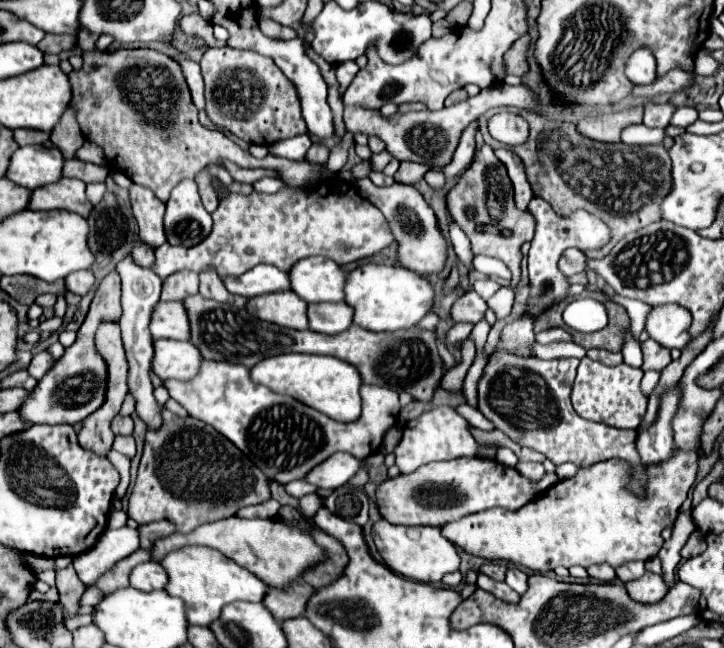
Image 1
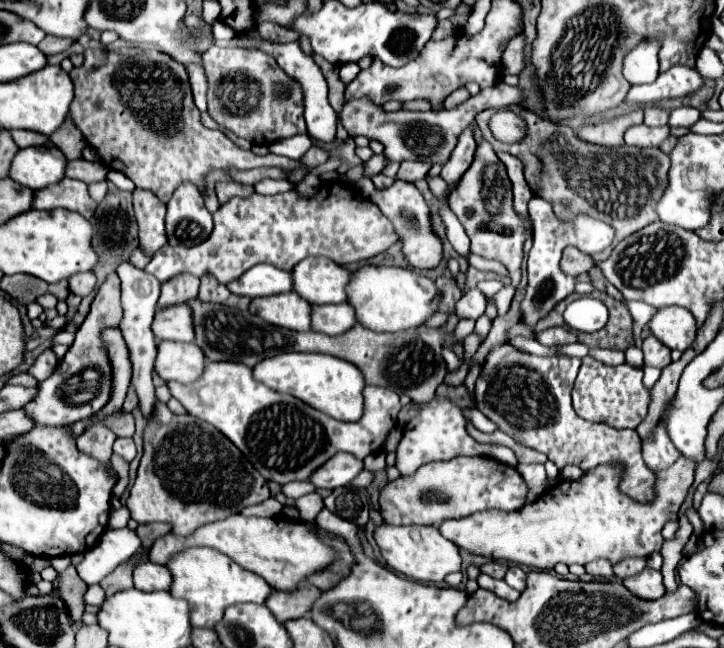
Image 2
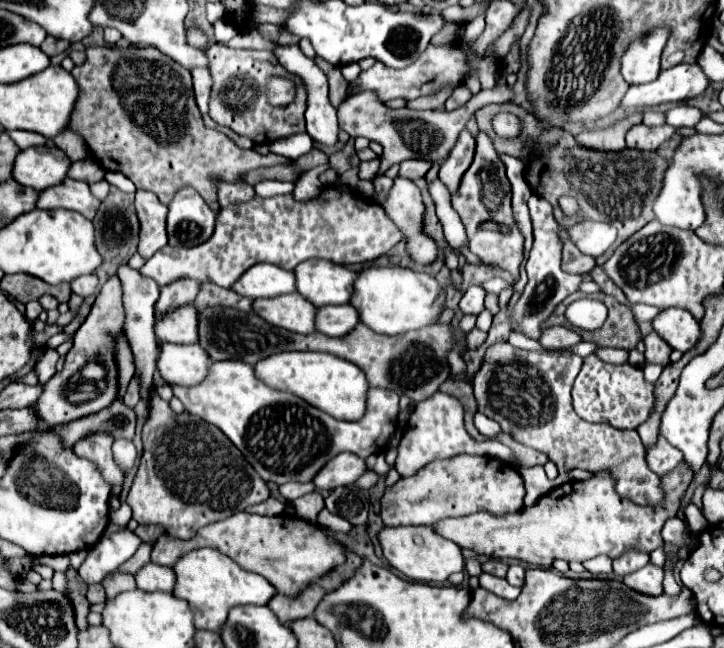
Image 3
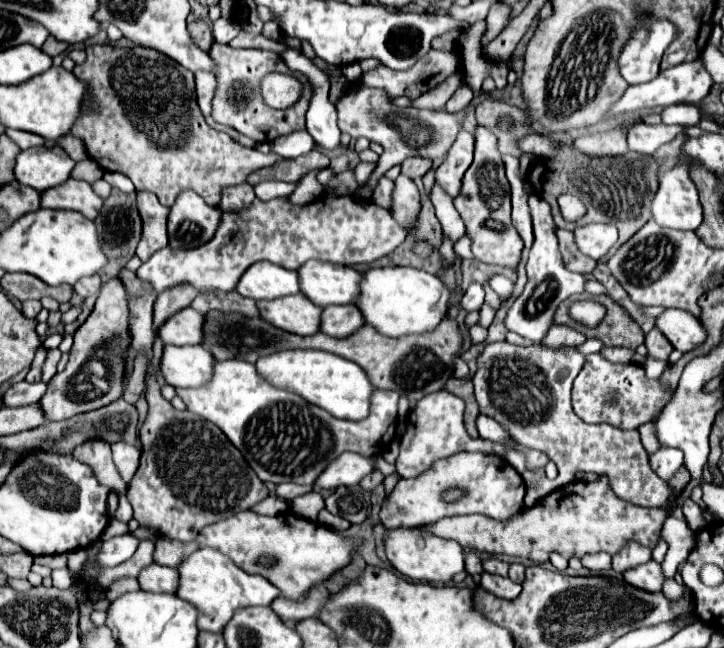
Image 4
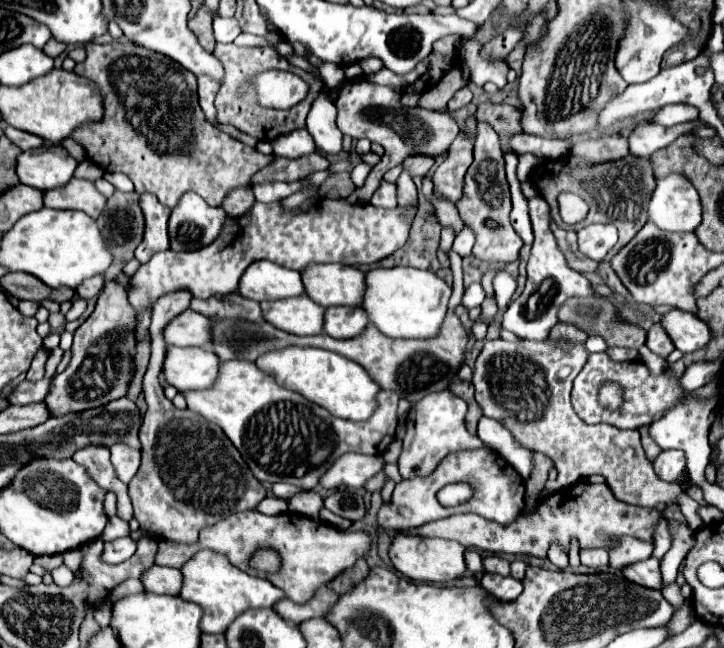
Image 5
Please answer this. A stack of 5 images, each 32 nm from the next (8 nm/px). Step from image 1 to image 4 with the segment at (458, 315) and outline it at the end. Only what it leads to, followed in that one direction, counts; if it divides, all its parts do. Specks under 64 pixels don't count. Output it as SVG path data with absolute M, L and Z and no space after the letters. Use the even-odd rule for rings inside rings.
M470 284L468 290L466 290L464 296L462 296L460 306L462 306L466 312L470 312L470 310L480 310L482 302L484 302L484 288L482 288L480 284Z

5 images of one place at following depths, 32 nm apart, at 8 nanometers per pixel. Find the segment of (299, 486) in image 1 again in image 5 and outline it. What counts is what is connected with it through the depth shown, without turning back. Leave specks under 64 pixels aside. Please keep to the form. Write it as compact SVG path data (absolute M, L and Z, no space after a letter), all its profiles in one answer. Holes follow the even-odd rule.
M276 482L276 484L272 484L272 494L276 496L276 498L290 498L290 496L294 496L296 492L300 492L300 488L296 488L296 486L292 486L292 484L282 484L282 482Z

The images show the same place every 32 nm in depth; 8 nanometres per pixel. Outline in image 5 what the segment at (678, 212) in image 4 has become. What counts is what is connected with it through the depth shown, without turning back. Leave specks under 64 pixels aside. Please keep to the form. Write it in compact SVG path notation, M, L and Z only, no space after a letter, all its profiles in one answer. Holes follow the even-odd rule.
M682 174L658 180L648 204L648 220L664 232L694 232L702 220L696 188Z

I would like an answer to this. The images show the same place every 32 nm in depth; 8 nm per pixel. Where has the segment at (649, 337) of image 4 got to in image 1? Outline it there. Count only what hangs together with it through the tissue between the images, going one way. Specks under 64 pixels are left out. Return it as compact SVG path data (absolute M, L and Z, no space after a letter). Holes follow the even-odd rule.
M648 338L646 342L642 342L642 352L644 352L642 370L648 370L648 368L662 370L662 368L666 368L672 362L670 350L664 348L664 346L660 346L660 344L656 344L656 340L652 340L652 338Z

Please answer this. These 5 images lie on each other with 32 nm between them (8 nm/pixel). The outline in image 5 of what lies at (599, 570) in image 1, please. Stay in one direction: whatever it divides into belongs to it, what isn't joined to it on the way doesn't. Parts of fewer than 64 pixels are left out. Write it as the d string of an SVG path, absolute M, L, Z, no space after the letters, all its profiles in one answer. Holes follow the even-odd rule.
M602 548L584 550L584 552L580 552L580 562L594 570L604 570L604 568L608 568L608 552Z

